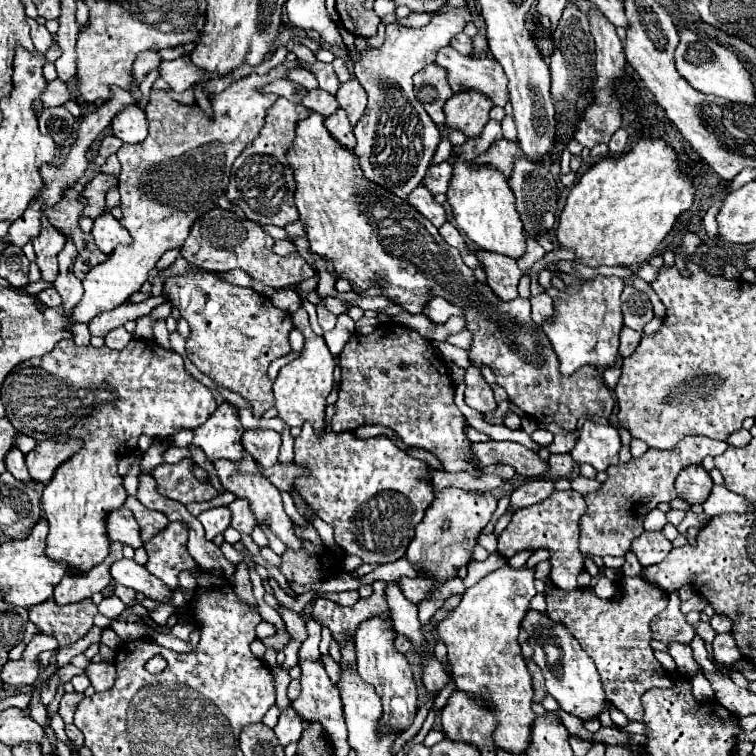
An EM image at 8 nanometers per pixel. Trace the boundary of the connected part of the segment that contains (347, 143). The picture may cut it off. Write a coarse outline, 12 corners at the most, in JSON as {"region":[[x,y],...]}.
{"region":[[342,108],[324,120],[344,148],[354,148],[352,126]]}

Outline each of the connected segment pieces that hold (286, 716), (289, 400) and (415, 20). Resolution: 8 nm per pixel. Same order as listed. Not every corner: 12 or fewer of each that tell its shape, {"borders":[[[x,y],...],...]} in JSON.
{"borders":[[[284,708],[274,732],[284,746],[304,732],[302,716]],[[303,307],[291,314],[306,342],[280,368],[272,394],[290,428],[326,432],[334,356]],[[412,14],[396,18],[396,24],[422,28],[436,14]]]}

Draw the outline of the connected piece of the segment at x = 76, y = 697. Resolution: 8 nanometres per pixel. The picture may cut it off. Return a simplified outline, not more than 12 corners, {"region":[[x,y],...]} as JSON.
{"region":[[80,692],[62,696],[58,714],[72,724],[74,710],[82,702]]}

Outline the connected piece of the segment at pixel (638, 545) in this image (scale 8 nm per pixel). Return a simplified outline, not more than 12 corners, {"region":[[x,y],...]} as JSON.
{"region":[[644,532],[630,552],[646,568],[662,562],[672,542],[662,532]]}

